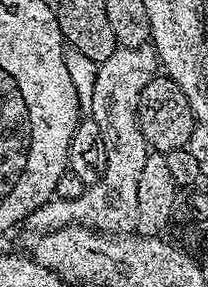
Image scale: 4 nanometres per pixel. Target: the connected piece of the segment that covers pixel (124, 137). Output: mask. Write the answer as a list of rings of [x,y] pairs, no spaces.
[[[119,47],[113,57],[109,57],[104,63],[98,64],[97,86],[93,89],[93,101],[89,108],[90,118],[101,129],[101,137],[105,145],[105,169],[103,176],[97,183],[90,184],[86,191],[76,200],[61,200],[52,198],[50,203],[37,209],[26,219],[26,226],[31,226],[38,233],[55,231],[58,227],[68,227],[74,223],[80,223],[83,227],[93,227],[96,231],[122,235],[135,231],[137,225],[137,181],[141,178],[141,168],[149,154],[149,148],[145,137],[141,133],[139,124],[139,102],[141,93],[149,81],[153,81],[161,64],[155,54],[154,47]]]

